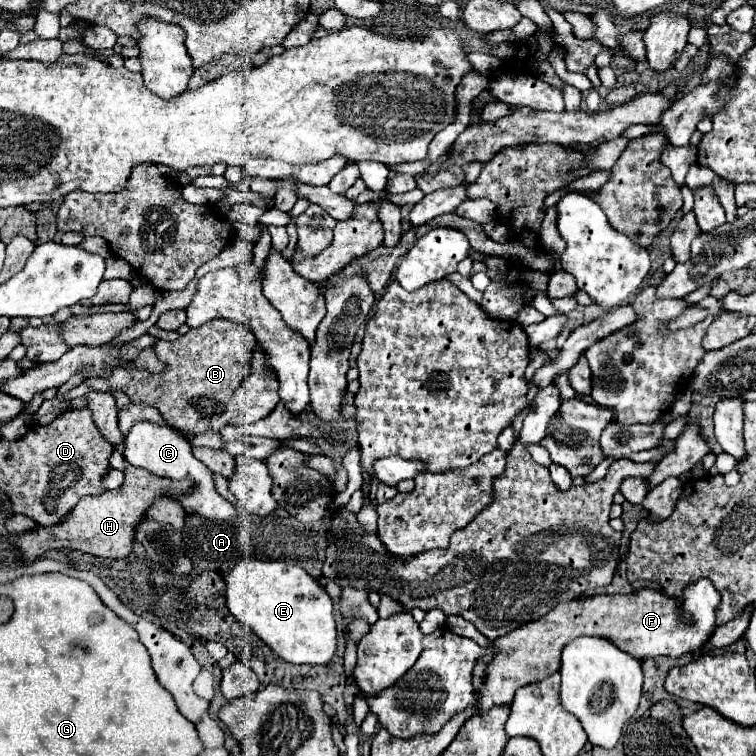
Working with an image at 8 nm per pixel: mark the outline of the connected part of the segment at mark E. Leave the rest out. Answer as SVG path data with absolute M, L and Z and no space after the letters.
M241 560L225 576L225 604L241 626L255 632L291 664L327 664L337 650L333 602L319 580L287 562Z

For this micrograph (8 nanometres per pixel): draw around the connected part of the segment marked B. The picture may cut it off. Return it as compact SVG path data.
M211 320L189 330L173 342L159 340L153 348L159 360L167 362L163 374L145 370L115 370L111 378L88 378L65 395L65 399L84 396L88 391L125 392L133 402L155 406L163 420L183 434L203 434L207 430L219 432L235 416L235 392L251 372L251 354L257 346L255 334L229 328L229 320Z

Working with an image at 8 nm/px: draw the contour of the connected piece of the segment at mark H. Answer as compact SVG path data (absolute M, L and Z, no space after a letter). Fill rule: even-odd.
M127 464L125 480L117 490L107 490L101 496L95 498L81 498L75 510L71 512L71 518L67 522L61 522L59 526L39 526L39 530L31 530L19 536L9 536L7 540L13 542L25 560L33 562L35 558L43 556L47 550L57 548L69 548L69 550L81 550L89 552L93 556L103 558L127 558L133 550L135 542L135 528L145 518L147 510L153 506L153 502L159 496L175 496L175 494L187 494L195 490L193 480L167 480L159 478L147 470L133 468Z

